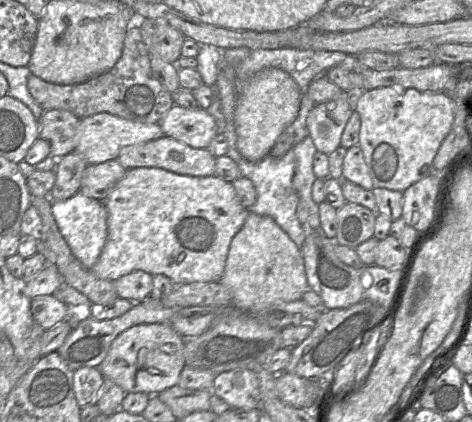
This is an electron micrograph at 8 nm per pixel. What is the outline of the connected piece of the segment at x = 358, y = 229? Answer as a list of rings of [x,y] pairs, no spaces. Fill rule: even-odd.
[[[346,202],[336,211],[336,243],[351,248],[373,236],[376,212],[356,204]]]

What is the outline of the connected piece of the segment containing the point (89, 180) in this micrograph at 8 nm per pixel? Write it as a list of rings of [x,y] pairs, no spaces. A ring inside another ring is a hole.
[[[116,159],[89,164],[82,175],[80,192],[103,201],[124,176],[126,170]]]

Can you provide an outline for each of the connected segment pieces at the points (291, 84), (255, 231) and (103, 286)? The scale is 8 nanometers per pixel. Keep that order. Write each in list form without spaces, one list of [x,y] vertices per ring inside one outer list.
[[[265,68],[247,79],[236,76],[235,86],[237,148],[245,159],[256,162],[269,155],[279,135],[297,117],[302,91],[290,74],[280,68]]]
[[[249,212],[243,226],[231,240],[225,269],[219,280],[231,294],[231,304],[246,312],[258,312],[275,302],[300,300],[309,289],[301,249],[288,234],[266,215]]]
[[[47,196],[31,197],[31,205],[33,205],[42,220],[43,233],[45,236],[46,247],[52,257],[53,264],[56,265],[58,271],[62,275],[65,284],[70,285],[82,294],[84,294],[91,303],[110,304],[118,294],[116,292],[114,281],[98,278],[93,272],[86,268],[71,252],[64,238],[62,237],[56,221],[52,214],[52,200]]]

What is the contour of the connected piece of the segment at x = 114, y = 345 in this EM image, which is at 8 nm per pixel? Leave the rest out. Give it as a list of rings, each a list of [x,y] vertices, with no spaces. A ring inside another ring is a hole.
[[[169,323],[134,325],[120,333],[111,343],[107,356],[99,365],[105,379],[110,379],[126,393],[142,392],[157,396],[163,390],[178,385],[185,367],[185,338]]]

